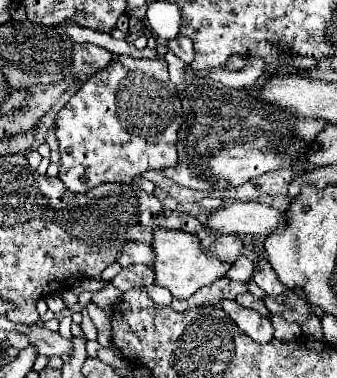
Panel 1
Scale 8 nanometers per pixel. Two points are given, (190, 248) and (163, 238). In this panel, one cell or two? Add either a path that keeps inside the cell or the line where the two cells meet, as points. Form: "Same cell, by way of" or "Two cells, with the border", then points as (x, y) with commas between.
Same cell, by way of (177, 244)

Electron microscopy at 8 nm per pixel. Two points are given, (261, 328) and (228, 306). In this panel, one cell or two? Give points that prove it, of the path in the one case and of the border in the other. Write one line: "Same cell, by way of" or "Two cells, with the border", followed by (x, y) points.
Same cell, by way of (259, 335)

